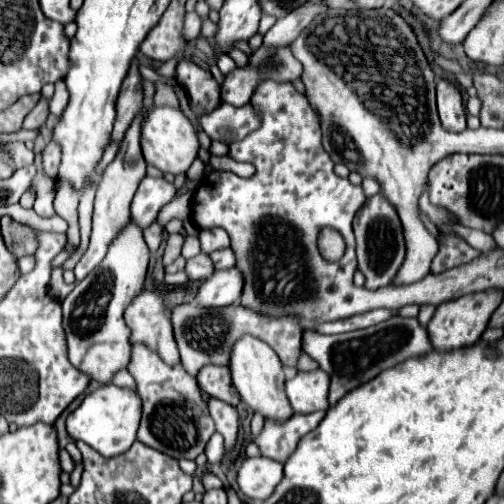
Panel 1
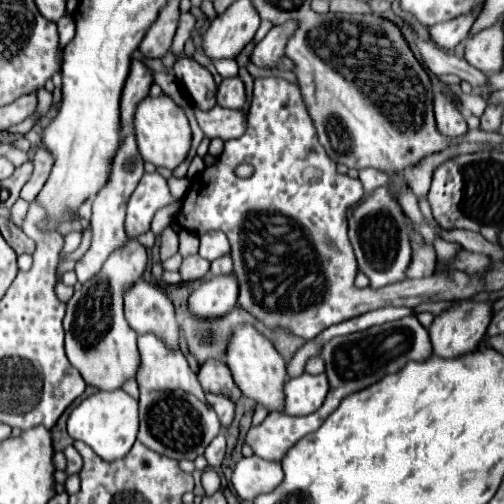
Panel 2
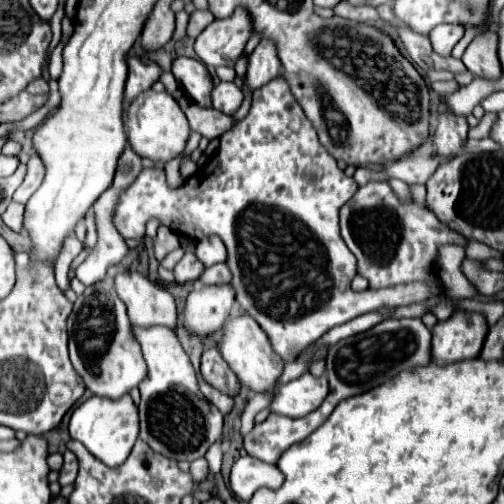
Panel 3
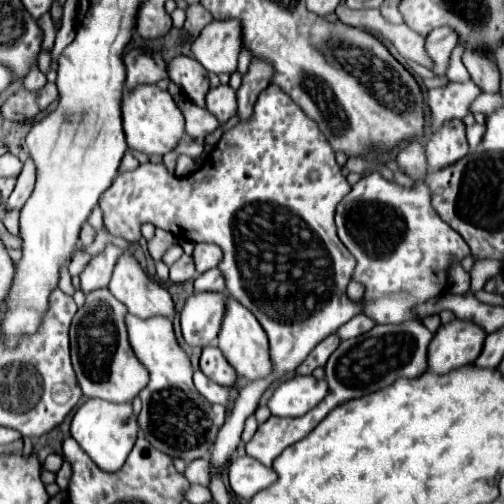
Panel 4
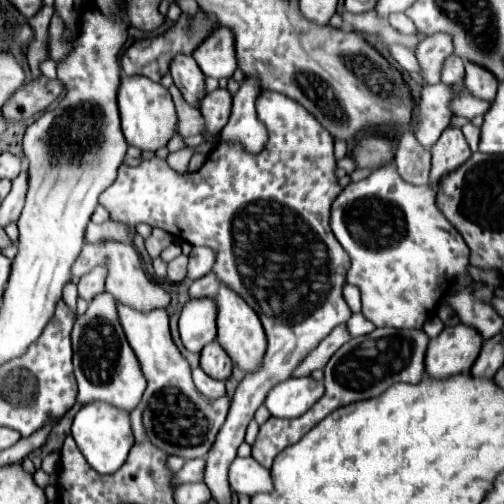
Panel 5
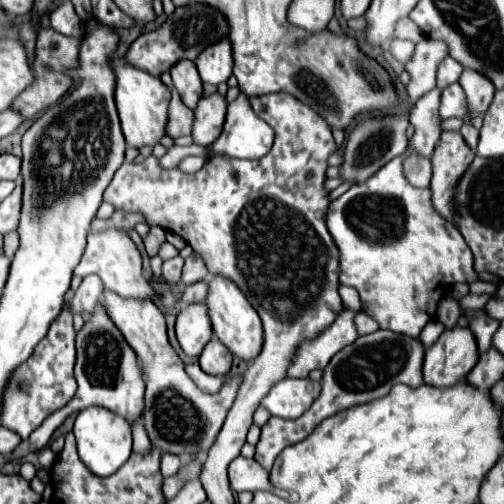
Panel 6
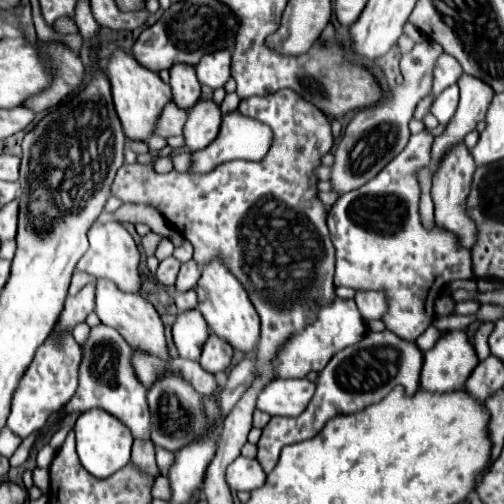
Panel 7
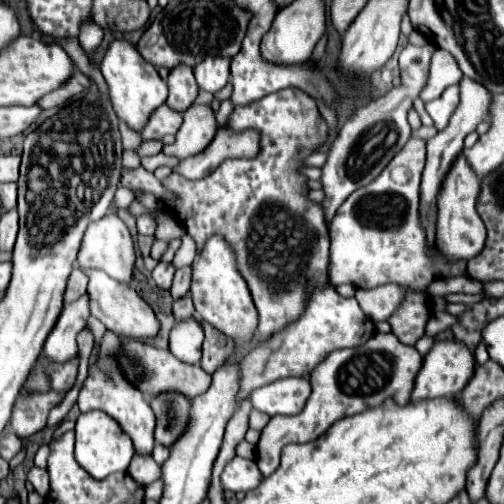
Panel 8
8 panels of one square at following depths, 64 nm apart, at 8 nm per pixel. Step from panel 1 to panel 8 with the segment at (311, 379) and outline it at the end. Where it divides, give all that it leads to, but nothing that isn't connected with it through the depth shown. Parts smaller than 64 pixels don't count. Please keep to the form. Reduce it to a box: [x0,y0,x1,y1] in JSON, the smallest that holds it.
[250,378,312,416]

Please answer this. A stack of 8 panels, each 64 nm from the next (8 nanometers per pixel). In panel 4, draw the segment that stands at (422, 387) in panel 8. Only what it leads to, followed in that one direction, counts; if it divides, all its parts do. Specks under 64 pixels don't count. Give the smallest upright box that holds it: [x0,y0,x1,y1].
[428,320,484,374]

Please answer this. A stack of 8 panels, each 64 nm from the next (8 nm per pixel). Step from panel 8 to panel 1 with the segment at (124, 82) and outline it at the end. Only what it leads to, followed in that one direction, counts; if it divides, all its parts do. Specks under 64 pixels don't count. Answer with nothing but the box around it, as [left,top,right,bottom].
[142,106,200,176]

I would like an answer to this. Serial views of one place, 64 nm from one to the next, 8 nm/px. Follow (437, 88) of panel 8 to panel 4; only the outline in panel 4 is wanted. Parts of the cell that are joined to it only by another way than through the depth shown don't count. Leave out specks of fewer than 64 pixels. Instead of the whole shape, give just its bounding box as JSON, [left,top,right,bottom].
[446,44,470,82]

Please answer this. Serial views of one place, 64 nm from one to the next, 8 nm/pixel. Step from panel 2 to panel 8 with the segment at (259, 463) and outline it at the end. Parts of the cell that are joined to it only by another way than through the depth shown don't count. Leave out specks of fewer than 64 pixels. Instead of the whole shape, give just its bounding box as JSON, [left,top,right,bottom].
[222,456,262,492]

